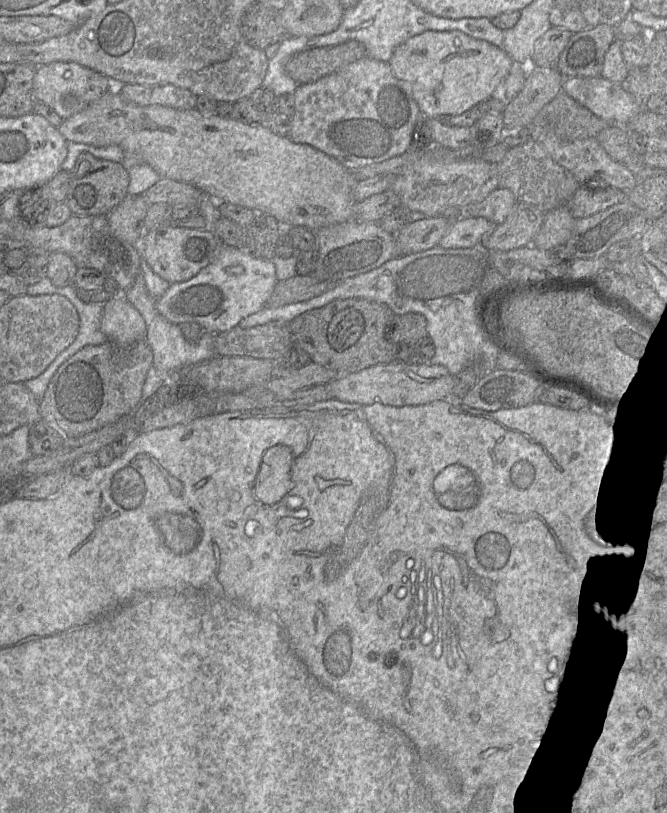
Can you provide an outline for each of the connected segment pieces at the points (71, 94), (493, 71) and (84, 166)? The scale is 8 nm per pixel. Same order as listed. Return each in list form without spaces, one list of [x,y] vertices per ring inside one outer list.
[[[52,62],[36,68],[33,91],[36,101],[52,108],[62,119],[67,119],[100,98],[111,88],[106,76],[75,62]]]
[[[425,31],[399,45],[389,64],[394,75],[410,83],[422,116],[459,115],[493,96],[514,61],[497,46],[461,31]]]
[[[82,153],[70,172],[69,188],[65,203],[72,215],[85,217],[106,217],[128,195],[129,174],[121,163],[95,158]]]

